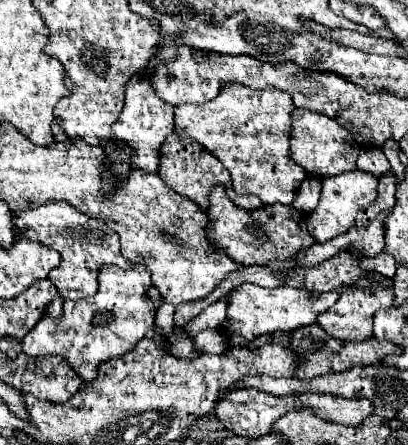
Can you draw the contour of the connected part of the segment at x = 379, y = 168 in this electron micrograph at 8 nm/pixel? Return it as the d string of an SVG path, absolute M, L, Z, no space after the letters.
M370 146L370 148L364 148L360 152L358 168L366 170L366 172L372 172L376 178L390 172L390 164L386 162L386 156L382 154L382 150L378 146Z

